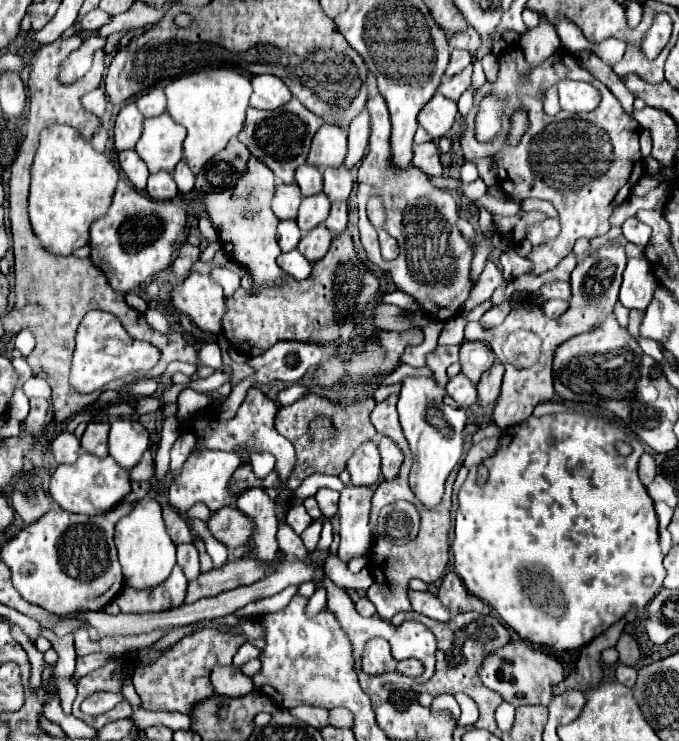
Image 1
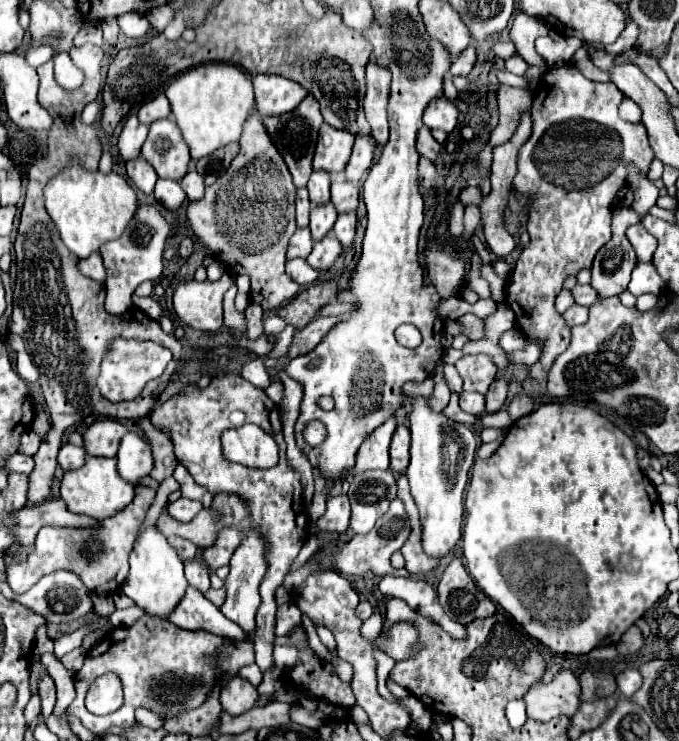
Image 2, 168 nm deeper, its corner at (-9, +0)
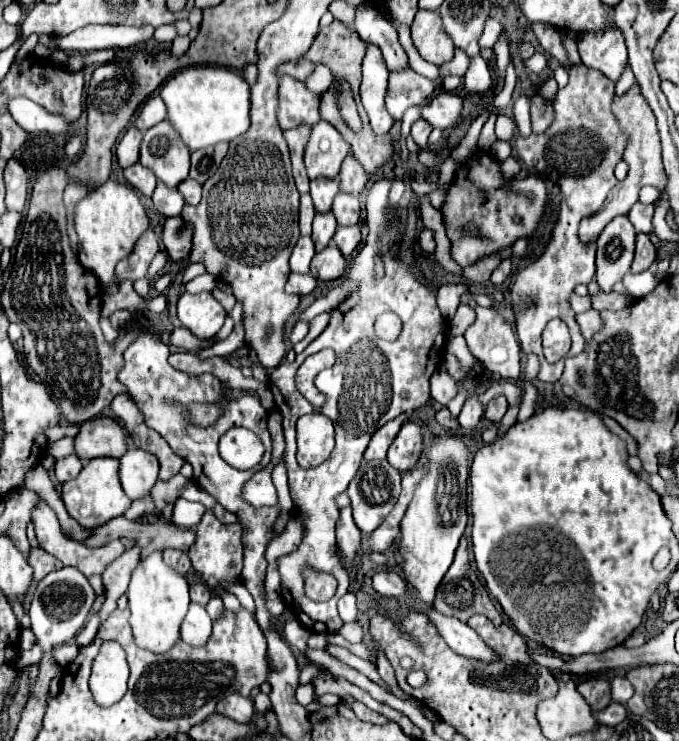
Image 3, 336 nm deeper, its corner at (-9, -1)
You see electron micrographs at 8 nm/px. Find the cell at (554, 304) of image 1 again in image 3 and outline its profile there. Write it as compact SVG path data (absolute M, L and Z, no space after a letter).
M589 309L585 313L577 315L577 323L581 327L581 333L585 339L591 339L595 333L601 331L601 317L595 309Z

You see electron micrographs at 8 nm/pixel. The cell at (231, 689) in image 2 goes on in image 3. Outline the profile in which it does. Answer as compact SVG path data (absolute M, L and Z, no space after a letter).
M233 693L233 695L229 695L217 703L217 713L225 715L237 723L251 723L251 717L255 715L253 699L243 697L239 693Z

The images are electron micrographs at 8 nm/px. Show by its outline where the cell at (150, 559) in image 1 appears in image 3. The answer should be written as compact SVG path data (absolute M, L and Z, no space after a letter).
M151 553L147 559L139 561L139 565L133 569L131 583L127 589L129 597L129 623L133 629L135 645L141 649L149 649L151 653L167 653L179 635L181 621L185 619L185 613L189 609L189 583L185 577L177 575L175 569L163 563L161 553Z

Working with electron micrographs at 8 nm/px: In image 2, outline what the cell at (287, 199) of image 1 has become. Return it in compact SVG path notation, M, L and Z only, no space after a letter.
M299 188L297 190L297 226L309 224L309 210L311 210L311 202L307 196L307 188Z

